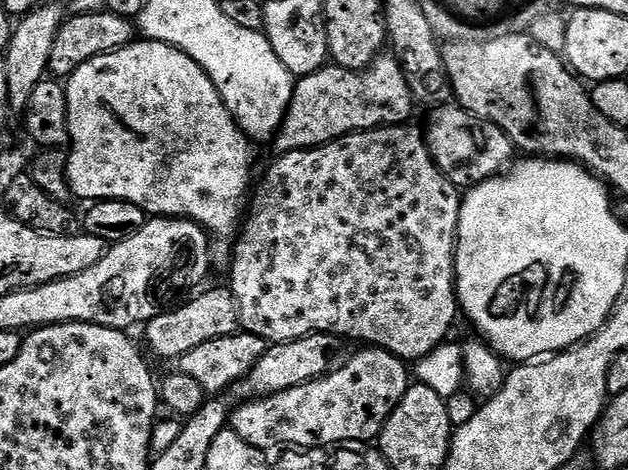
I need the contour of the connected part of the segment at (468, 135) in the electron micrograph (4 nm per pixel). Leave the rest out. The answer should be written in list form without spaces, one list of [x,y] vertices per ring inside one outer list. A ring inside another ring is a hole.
[[[458,103],[438,106],[432,113],[435,114],[428,119],[427,129],[425,128],[427,146],[435,156],[439,170],[456,187],[467,187],[472,183],[486,181],[512,164],[517,146],[511,142],[509,135],[505,135],[505,131],[501,131],[501,127],[476,117]]]

